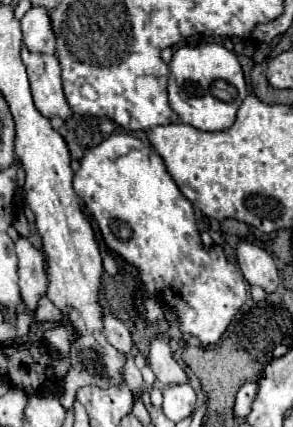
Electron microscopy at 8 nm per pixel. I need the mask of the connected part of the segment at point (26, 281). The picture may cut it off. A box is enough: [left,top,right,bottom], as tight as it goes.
[17,237,47,313]

